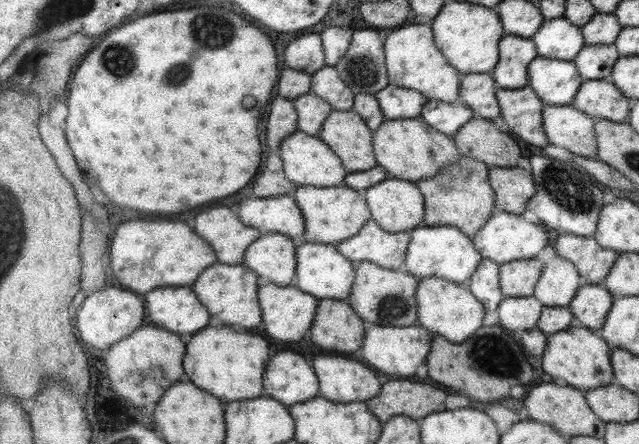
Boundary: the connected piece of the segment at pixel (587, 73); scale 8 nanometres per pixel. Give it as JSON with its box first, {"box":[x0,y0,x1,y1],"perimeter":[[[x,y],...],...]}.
{"box":[573,43,620,80],"perimeter":[[[614,43],[585,44],[573,60],[583,80],[608,79],[614,62],[620,57]]]}

